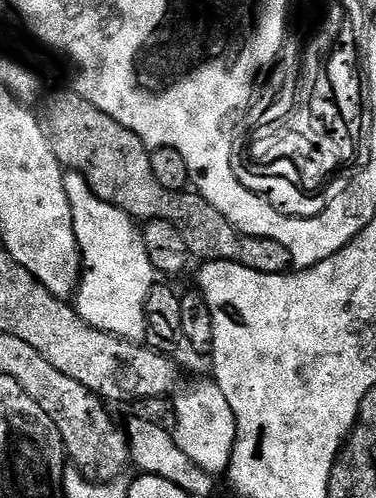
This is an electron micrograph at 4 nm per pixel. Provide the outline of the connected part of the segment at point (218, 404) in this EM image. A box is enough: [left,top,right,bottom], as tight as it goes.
[174,380,235,475]

